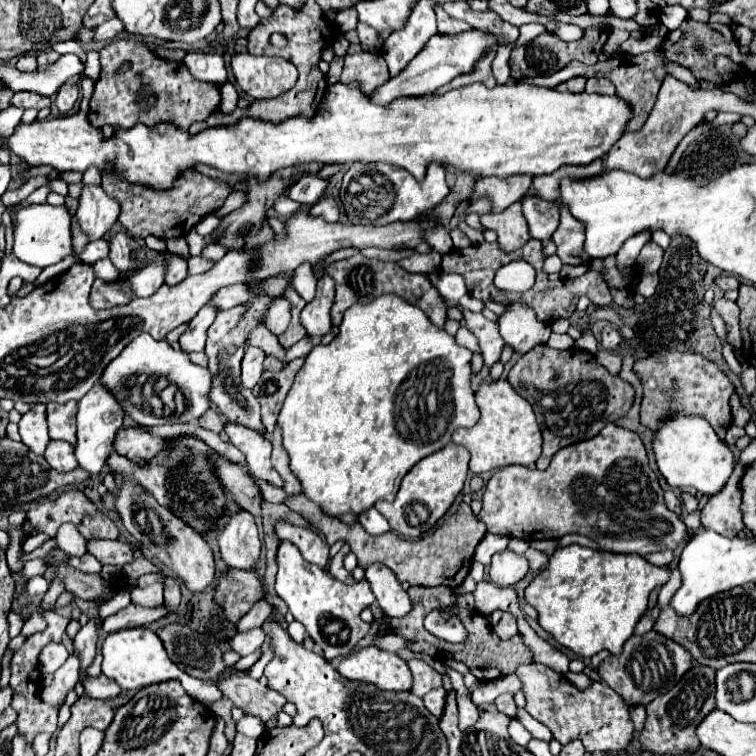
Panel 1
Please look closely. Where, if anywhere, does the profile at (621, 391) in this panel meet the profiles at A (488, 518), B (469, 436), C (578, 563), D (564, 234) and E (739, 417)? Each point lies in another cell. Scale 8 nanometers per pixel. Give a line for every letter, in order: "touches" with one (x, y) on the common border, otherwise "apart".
A: touches (571, 444)
B: touches (534, 415)
C: apart
D: apart
E: apart

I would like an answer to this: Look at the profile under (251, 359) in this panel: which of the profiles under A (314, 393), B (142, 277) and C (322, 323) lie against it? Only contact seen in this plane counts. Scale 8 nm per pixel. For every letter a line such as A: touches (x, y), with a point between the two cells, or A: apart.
A: apart
B: apart
C: apart

